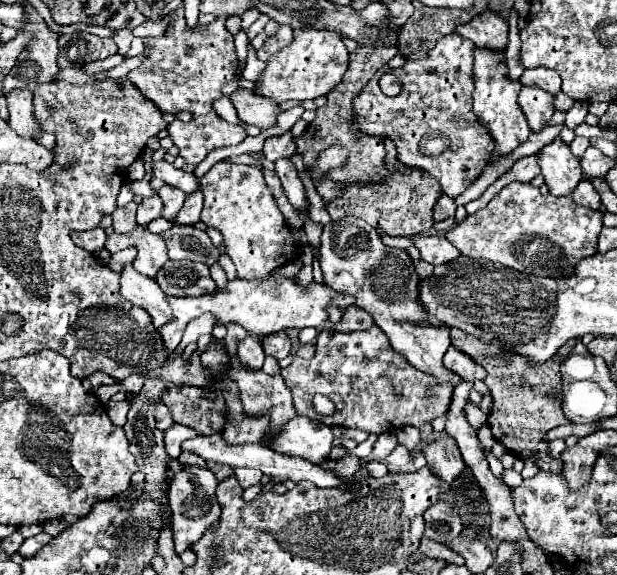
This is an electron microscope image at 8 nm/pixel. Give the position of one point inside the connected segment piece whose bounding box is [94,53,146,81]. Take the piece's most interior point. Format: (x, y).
(121, 71)

